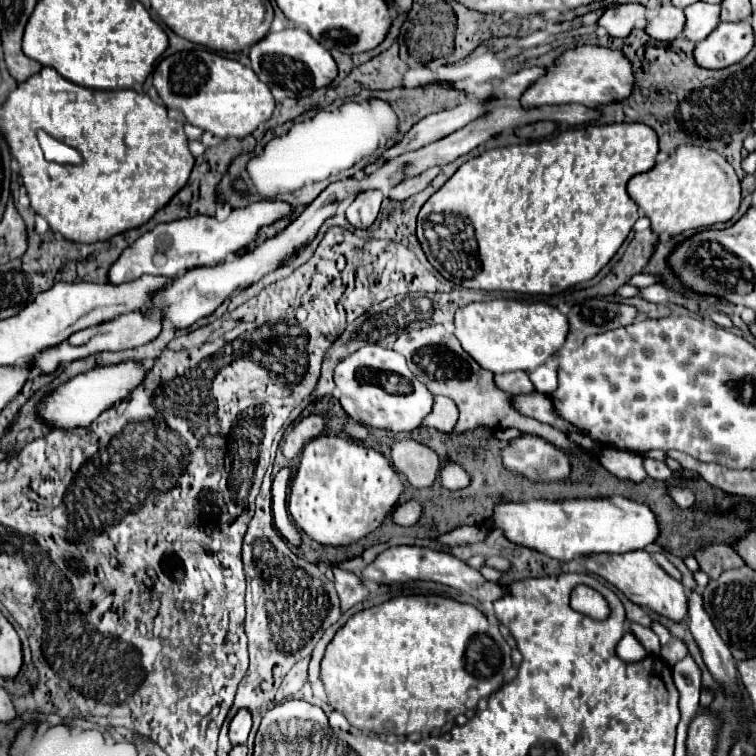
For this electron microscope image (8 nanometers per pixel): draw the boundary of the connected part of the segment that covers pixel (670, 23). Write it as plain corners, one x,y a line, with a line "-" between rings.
665,6
665,12
651,18
647,24
647,34
655,40
675,40
683,34
685,28
685,14
681,8

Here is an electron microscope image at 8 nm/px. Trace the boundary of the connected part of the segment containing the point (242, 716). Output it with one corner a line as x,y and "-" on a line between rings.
247,708
237,710
237,714
231,718
231,726
229,726
229,738
231,744
245,744
249,730
251,730
251,712

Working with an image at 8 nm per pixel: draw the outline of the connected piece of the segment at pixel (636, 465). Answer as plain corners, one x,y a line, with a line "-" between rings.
605,448
599,456
599,462
603,468
607,468
611,474
615,474
621,480
641,482
647,478
647,472
643,468
643,456
637,456
633,452

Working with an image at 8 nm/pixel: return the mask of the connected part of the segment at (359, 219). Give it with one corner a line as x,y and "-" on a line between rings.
369,190
365,192
365,196
357,196
357,200
353,200
353,204
347,206
347,220
361,230
367,230
379,214
383,202
383,192
377,190

